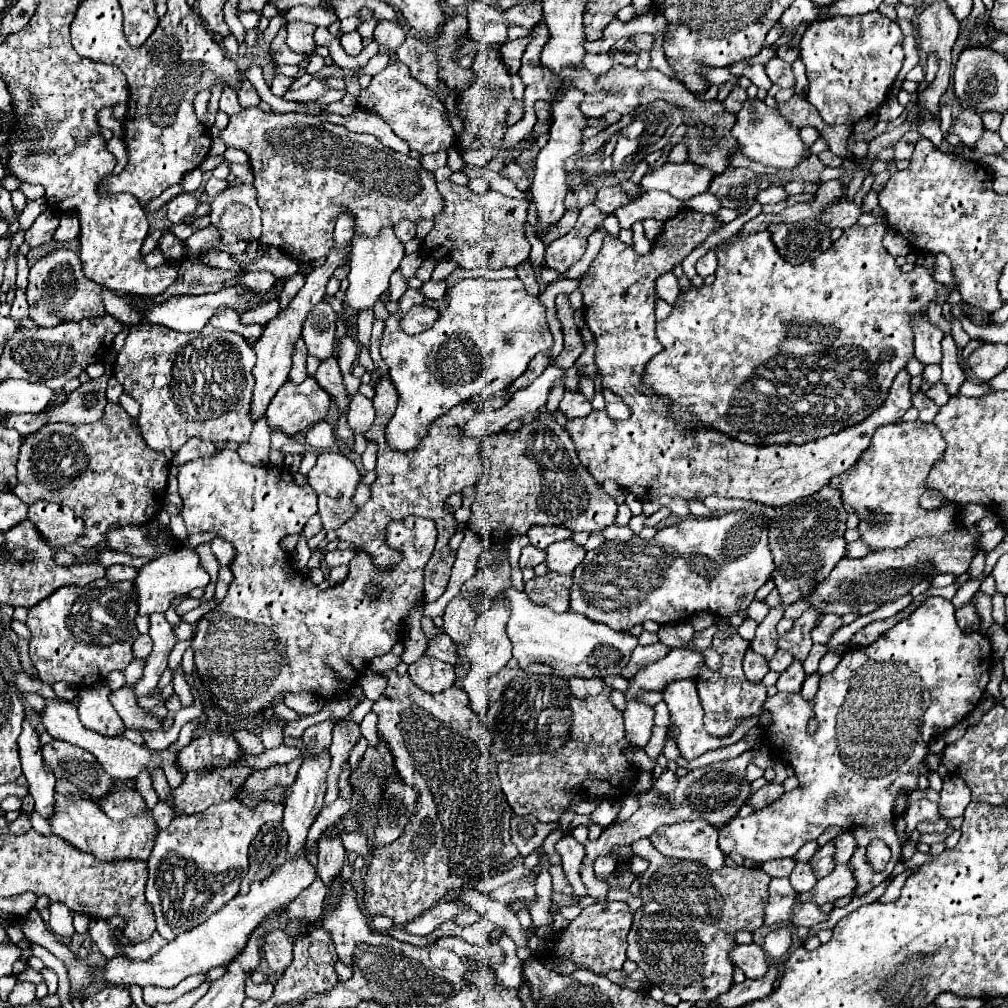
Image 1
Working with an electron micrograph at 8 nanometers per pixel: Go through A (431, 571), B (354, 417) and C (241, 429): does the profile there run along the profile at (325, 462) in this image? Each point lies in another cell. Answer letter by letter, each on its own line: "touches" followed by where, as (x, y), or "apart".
A: touches (347, 519)
B: apart
C: apart

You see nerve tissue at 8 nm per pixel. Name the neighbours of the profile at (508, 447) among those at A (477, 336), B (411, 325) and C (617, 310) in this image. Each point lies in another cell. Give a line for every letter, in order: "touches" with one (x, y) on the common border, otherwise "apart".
A: apart
B: apart
C: touches (578, 457)

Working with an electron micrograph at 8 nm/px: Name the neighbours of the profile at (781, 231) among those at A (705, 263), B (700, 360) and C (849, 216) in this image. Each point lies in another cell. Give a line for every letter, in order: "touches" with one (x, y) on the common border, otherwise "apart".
A: apart
B: touches (793, 262)
C: touches (824, 223)

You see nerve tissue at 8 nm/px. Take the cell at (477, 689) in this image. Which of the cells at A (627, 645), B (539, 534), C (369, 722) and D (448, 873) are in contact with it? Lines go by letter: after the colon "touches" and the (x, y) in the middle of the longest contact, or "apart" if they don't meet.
A: touches (505, 623)
B: apart
C: apart
D: touches (467, 701)

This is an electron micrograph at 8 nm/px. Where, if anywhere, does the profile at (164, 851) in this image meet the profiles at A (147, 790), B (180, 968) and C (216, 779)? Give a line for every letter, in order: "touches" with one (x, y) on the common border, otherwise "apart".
A: apart
B: touches (206, 919)
C: touches (206, 809)

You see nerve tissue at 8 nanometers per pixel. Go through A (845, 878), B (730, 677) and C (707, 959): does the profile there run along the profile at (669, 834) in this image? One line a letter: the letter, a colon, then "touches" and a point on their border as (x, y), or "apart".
A: apart
B: apart
C: touches (682, 858)

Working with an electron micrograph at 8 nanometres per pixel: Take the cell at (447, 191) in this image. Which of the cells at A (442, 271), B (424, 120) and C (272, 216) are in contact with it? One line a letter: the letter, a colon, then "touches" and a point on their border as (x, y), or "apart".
A: touches (449, 260)
B: apart
C: touches (442, 200)

